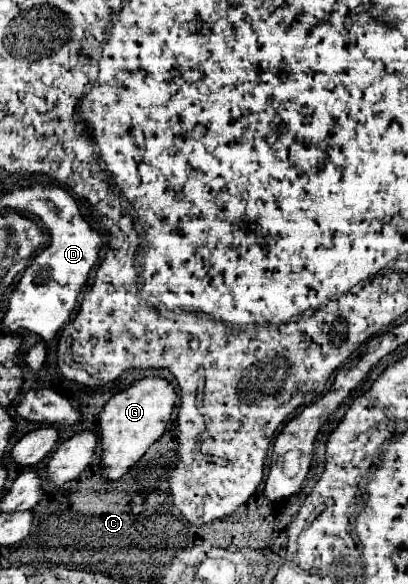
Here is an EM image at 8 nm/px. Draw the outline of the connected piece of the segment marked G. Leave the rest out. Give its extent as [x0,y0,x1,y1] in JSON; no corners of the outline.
[100,375,176,479]

